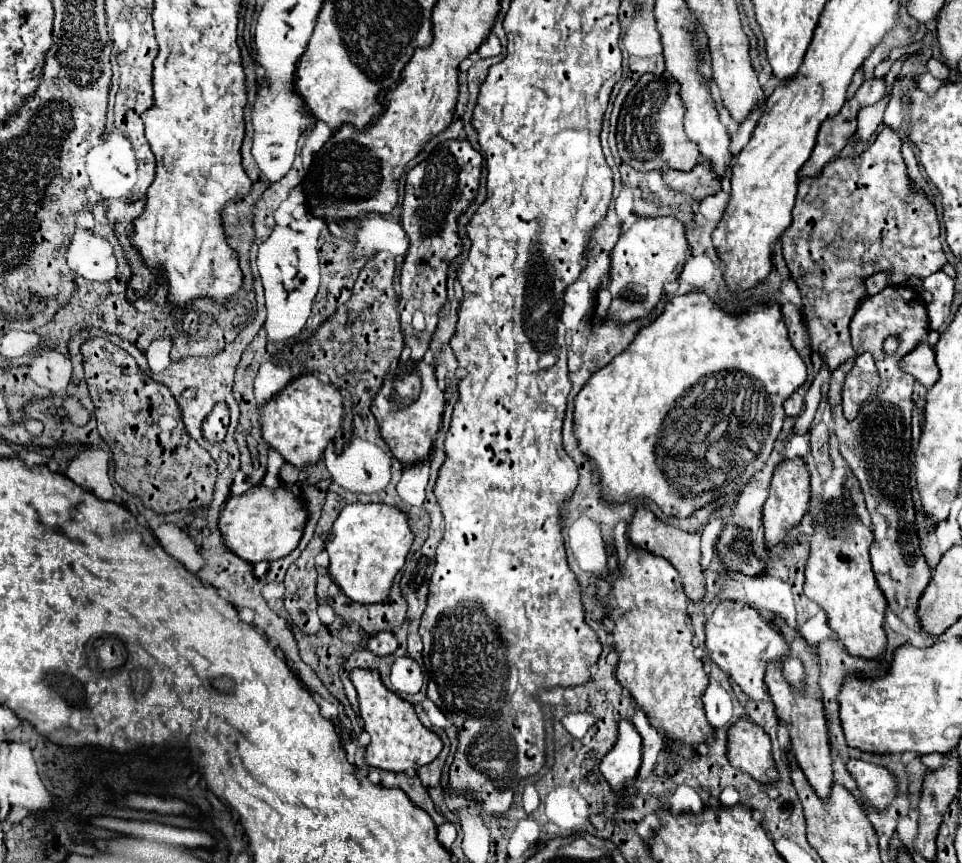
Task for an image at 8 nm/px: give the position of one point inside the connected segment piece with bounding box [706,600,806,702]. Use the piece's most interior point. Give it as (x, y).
(739, 640)

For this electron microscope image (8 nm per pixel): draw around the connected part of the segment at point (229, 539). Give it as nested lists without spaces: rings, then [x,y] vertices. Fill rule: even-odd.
[[[254,486],[242,496],[230,496],[220,514],[220,534],[224,546],[238,558],[256,564],[260,560],[280,560],[288,556],[300,542],[302,530],[308,518],[308,510],[300,498],[292,492],[278,488],[268,490],[264,486]]]

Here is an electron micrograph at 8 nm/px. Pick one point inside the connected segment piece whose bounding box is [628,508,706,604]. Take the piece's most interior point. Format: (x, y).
(682, 549)

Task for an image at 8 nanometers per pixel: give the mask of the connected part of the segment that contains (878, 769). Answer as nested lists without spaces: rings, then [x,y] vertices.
[[[848,758],[846,770],[856,782],[858,796],[874,810],[884,812],[898,796],[898,780],[888,768],[858,758]]]

